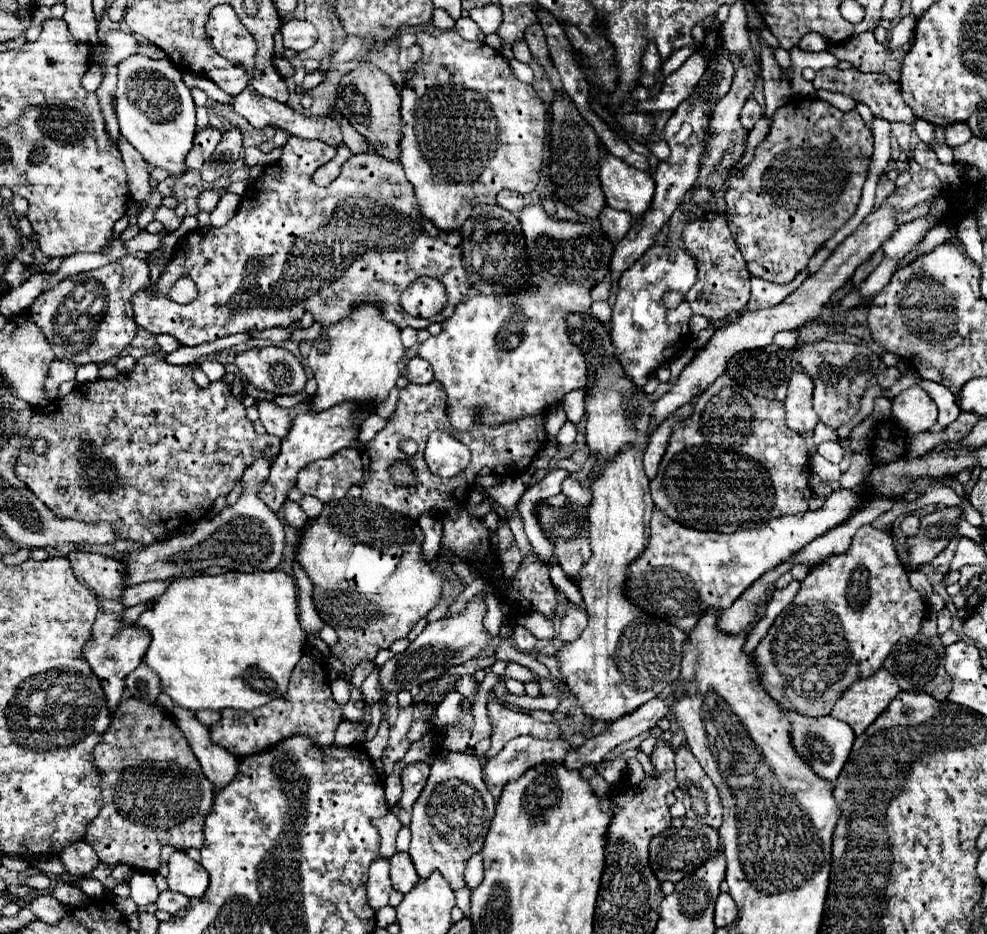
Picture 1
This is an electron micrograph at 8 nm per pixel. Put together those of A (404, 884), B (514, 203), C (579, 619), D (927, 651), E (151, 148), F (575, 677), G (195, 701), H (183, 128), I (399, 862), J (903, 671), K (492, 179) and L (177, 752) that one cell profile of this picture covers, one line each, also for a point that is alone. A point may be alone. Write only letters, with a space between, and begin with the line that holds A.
A I
B
C
D J
E H
F
G
K
L

